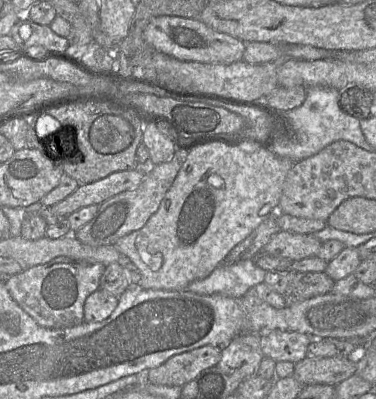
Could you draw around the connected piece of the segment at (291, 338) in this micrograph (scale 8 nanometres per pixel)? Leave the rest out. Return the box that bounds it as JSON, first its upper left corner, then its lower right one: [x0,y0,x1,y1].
[260,330,312,364]

